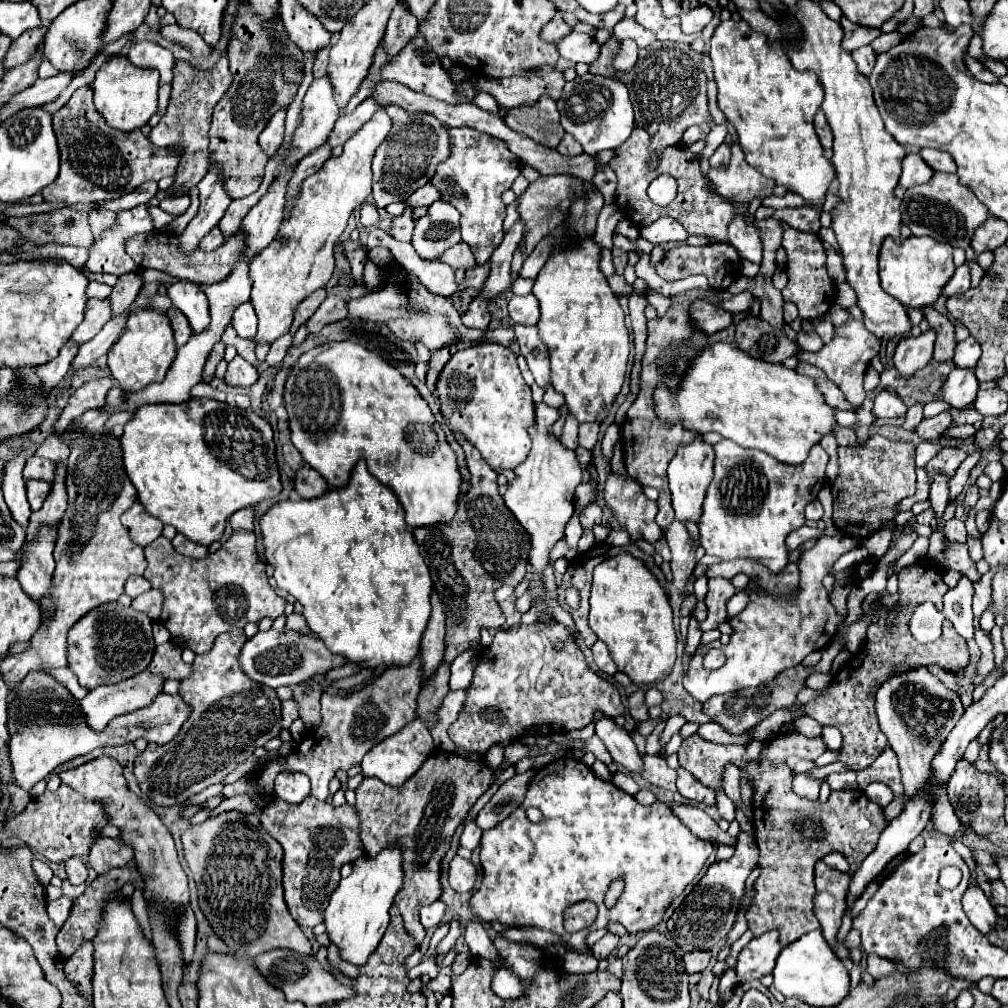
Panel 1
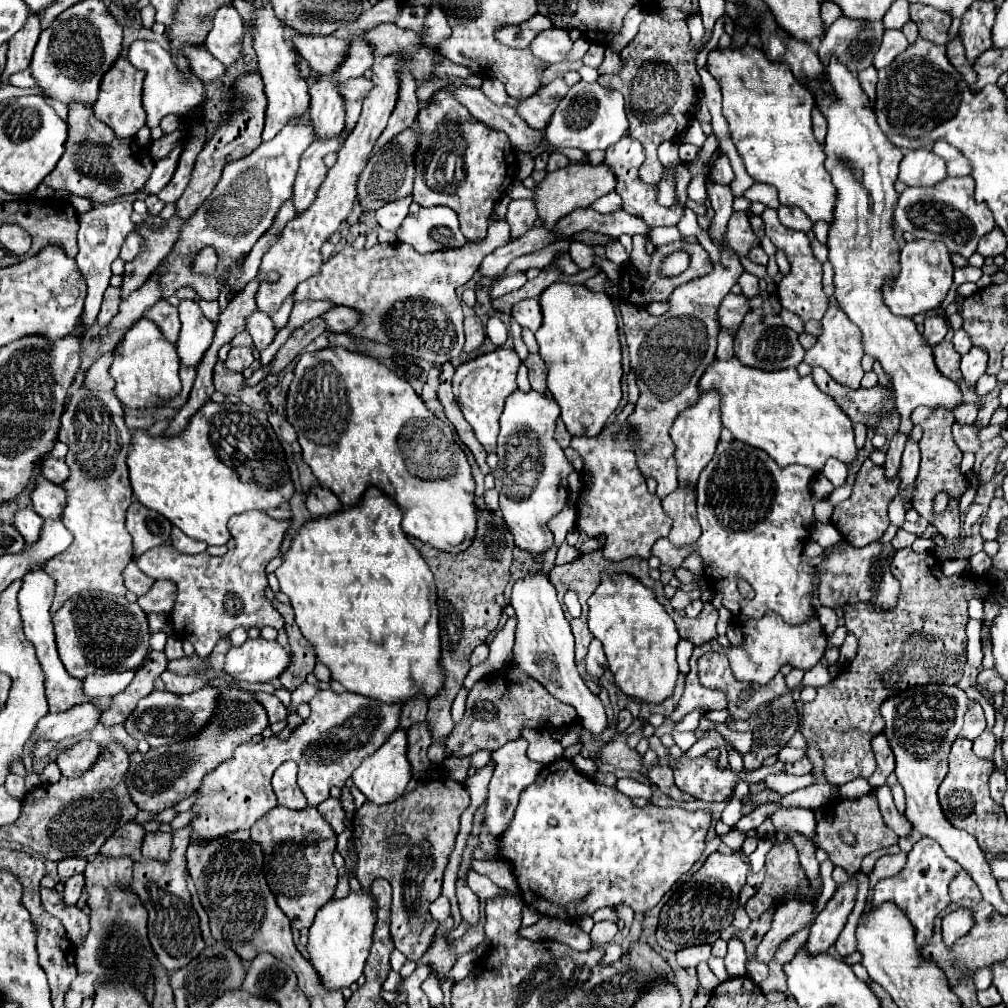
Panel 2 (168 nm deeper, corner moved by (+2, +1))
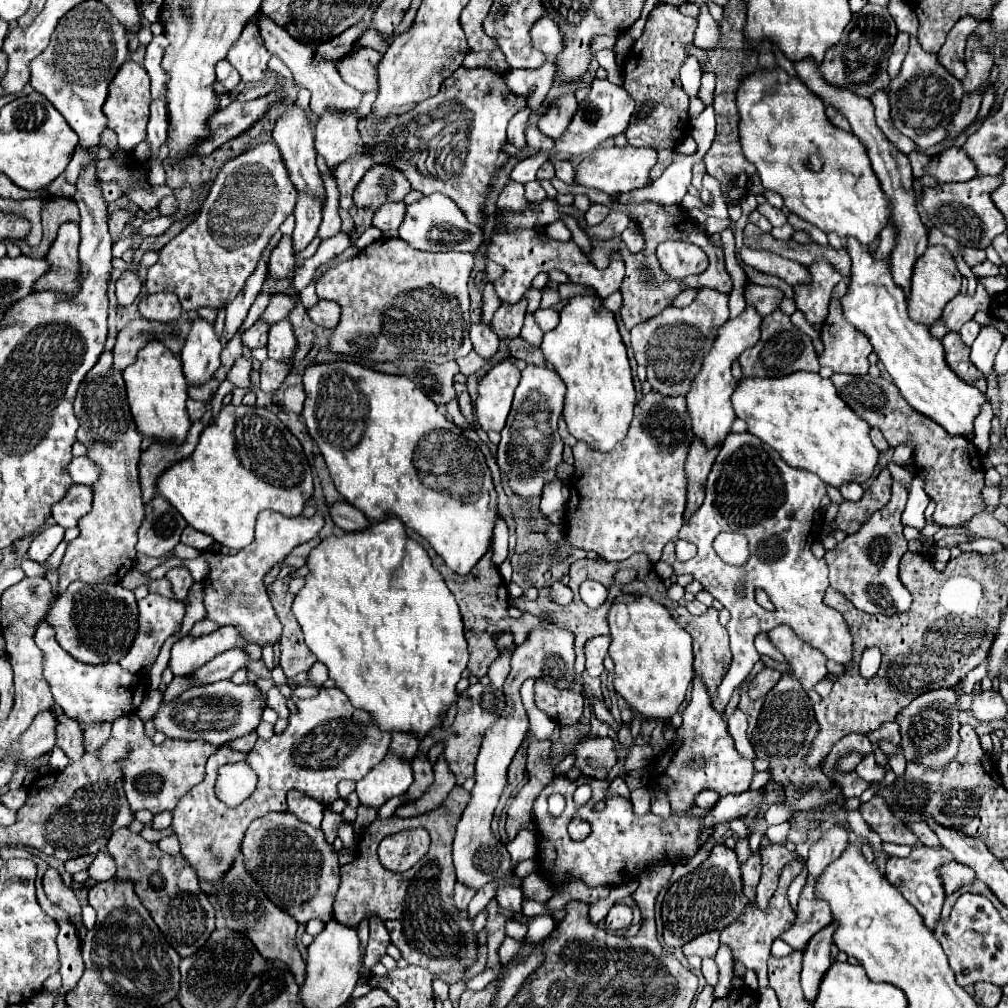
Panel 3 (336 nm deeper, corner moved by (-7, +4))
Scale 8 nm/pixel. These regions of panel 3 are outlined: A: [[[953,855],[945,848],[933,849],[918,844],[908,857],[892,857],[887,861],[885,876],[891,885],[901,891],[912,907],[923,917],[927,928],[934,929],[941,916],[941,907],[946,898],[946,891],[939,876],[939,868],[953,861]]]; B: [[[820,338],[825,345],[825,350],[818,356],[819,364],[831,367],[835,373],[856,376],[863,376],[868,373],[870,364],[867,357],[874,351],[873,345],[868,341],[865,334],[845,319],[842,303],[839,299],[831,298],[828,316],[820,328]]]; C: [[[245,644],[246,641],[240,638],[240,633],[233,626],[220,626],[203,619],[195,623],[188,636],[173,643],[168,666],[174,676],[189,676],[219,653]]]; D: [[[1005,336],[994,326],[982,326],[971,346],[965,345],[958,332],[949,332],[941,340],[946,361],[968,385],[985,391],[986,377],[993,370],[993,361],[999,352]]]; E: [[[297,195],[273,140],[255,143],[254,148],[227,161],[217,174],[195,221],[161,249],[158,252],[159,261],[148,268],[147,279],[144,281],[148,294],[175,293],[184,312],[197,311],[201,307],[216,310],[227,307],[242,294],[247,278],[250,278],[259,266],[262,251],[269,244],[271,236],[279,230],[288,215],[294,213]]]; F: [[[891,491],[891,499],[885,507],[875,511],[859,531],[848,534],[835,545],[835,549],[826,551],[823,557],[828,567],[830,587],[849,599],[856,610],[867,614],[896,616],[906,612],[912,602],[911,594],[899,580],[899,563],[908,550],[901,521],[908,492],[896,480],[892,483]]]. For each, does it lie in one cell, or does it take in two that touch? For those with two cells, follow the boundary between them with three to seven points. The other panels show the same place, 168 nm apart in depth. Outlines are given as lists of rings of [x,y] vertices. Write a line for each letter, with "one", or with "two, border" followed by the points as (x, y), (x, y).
A: one
B: one
C: two, border (220, 627), (198, 636), (188, 636)
D: two, border (970, 346), (970, 360), (986, 376)
E: one
F: one

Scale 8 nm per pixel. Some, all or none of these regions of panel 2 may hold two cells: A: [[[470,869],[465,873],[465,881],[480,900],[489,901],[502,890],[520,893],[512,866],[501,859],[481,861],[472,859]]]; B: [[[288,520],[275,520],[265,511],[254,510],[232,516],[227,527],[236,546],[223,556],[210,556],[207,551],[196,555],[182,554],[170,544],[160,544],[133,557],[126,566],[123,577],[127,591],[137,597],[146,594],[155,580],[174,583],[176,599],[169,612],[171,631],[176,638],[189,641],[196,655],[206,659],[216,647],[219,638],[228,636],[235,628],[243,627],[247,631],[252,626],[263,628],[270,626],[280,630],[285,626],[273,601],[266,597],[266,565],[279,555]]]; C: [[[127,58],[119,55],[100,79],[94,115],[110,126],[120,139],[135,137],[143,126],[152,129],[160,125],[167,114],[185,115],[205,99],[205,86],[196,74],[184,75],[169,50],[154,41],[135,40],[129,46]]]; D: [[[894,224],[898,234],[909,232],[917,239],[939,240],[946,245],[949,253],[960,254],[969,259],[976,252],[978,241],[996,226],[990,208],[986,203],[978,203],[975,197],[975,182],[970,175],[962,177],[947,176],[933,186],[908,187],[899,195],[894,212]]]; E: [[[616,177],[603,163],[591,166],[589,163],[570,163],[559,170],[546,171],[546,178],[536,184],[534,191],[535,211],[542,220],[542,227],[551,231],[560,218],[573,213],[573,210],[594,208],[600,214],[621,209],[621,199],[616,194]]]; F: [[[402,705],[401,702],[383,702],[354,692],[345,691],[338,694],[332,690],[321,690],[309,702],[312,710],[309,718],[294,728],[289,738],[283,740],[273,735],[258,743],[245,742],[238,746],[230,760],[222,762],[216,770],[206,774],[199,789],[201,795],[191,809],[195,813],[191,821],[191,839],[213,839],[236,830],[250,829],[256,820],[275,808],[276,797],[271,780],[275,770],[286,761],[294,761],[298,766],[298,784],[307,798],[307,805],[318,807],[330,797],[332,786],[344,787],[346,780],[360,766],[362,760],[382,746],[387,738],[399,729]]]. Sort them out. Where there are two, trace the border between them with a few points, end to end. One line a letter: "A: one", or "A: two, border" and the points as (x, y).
A: two, border (471, 869), (473, 868), (479, 873), (484, 874), (501, 890)
B: two, border (133, 560), (143, 571), (154, 580)
C: two, border (126, 59), (144, 74), (141, 99), (145, 110), (146, 124)
D: one
E: two, border (614, 191), (612, 190), (601, 195), (591, 206)
F: one

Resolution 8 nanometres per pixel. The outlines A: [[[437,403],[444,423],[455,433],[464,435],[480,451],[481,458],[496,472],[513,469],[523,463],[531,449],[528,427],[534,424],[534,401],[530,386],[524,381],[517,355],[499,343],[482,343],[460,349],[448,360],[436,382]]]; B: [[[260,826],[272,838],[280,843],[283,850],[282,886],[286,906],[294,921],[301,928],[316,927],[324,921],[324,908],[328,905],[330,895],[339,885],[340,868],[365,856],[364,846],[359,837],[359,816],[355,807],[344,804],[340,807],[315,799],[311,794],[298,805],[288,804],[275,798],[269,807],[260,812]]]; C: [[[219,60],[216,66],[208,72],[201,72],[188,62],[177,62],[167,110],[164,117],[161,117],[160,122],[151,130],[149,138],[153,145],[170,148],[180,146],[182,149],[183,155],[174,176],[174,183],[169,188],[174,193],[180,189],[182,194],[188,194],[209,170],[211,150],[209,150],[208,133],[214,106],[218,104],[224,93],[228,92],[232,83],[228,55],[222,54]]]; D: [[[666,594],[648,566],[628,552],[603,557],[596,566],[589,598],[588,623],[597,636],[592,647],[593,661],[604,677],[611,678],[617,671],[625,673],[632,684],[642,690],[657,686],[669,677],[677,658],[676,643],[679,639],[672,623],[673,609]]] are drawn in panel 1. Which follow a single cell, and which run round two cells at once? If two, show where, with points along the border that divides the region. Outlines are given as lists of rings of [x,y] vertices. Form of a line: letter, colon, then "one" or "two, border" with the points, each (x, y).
A: one
B: one
C: one
D: two, border (597, 640), (599, 639), (606, 645), (609, 656), (618, 670)

